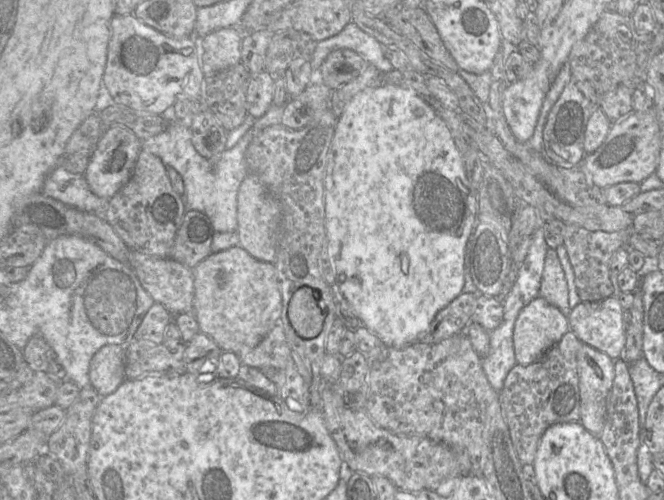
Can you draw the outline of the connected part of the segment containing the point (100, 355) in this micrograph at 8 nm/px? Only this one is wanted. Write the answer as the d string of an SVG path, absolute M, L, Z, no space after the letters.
M105 345L91 358L89 379L99 395L113 393L125 378L125 346Z

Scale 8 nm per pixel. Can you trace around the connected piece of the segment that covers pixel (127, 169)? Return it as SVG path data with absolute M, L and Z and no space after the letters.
M114 125L102 133L84 173L90 190L110 200L131 178L141 150L141 141L128 128Z

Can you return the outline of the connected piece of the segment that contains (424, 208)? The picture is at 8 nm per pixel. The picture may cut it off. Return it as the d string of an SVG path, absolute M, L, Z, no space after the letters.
M387 83L367 88L350 100L338 118L327 155L324 178L325 243L344 296L358 314L362 325L377 335L386 347L402 349L419 342L436 314L463 293L465 253L478 221L477 195L478 191L472 187L466 176L463 157L447 124L414 90Z

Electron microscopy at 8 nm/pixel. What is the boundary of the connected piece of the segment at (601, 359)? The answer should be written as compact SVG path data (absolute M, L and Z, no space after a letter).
M583 343L577 352L580 422L599 437L604 427L606 401L615 376L614 360Z

